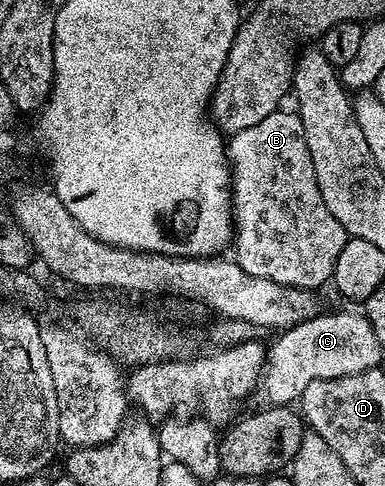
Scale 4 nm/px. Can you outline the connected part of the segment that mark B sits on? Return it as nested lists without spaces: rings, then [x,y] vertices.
[[[277,110],[263,118],[254,126],[249,126],[242,132],[233,133],[232,139],[228,144],[228,163],[232,169],[232,208],[236,231],[232,241],[233,259],[250,276],[259,276],[262,279],[271,279],[272,282],[286,284],[288,287],[308,288],[311,290],[329,281],[334,275],[336,258],[340,258],[340,250],[344,250],[348,235],[340,222],[332,216],[332,212],[325,205],[324,198],[321,196],[320,186],[317,184],[316,170],[313,169],[312,154],[308,150],[308,142],[305,141],[304,126],[297,111]]]

